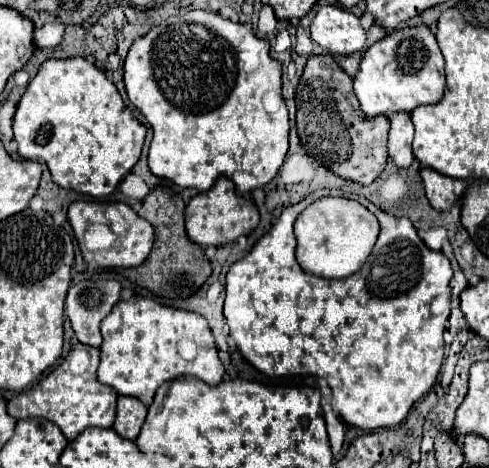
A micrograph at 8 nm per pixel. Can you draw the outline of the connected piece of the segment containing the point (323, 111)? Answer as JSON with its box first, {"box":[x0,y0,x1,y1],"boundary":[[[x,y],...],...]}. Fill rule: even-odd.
{"box":[296,55,388,185],"boundary":[[[310,55],[296,87],[298,135],[306,151],[336,175],[370,185],[388,161],[388,117],[366,117],[352,91],[352,77],[332,55]]]}

